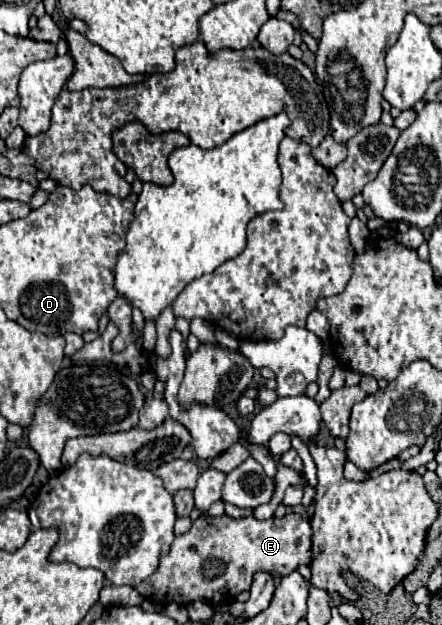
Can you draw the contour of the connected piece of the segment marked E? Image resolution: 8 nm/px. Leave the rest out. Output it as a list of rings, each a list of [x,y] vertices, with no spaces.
[[[287,513],[283,517],[271,517],[265,521],[247,517],[211,517],[201,515],[189,533],[177,535],[171,553],[161,557],[159,569],[139,587],[139,595],[165,605],[191,601],[203,601],[207,605],[225,605],[237,599],[237,595],[251,587],[255,571],[267,571],[273,577],[285,577],[301,565],[311,563],[311,523],[299,513]]]

